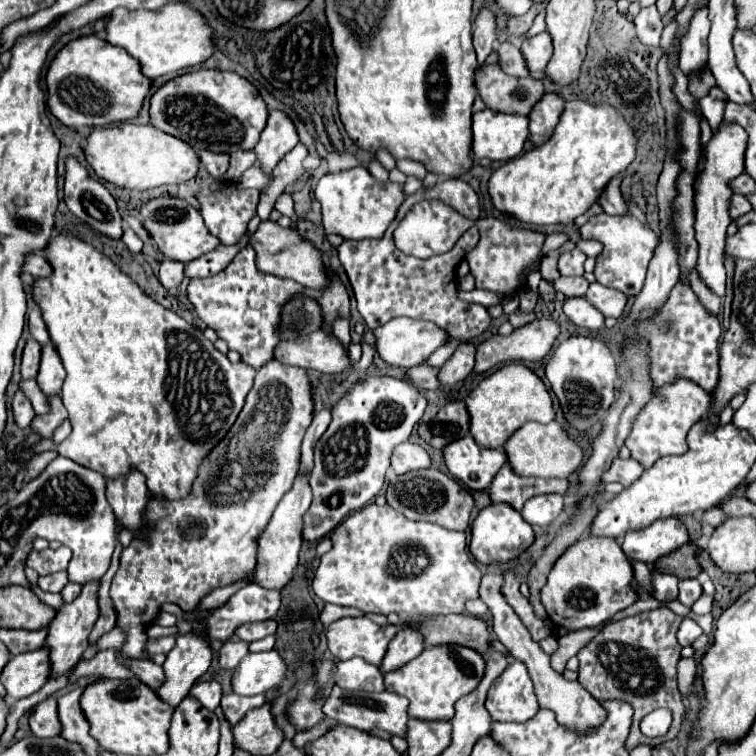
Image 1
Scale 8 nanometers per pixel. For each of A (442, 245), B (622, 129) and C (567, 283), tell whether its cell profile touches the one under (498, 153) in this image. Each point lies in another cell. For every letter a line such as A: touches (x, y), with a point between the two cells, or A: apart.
A: apart
B: touches (511, 159)
C: apart

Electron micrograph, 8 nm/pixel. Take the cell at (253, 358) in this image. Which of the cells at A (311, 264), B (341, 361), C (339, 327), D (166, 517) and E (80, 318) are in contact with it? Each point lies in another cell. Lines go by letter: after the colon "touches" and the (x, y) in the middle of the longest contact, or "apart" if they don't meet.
A: touches (273, 274)
B: touches (273, 348)
C: apart
D: touches (265, 363)
E: touches (249, 365)

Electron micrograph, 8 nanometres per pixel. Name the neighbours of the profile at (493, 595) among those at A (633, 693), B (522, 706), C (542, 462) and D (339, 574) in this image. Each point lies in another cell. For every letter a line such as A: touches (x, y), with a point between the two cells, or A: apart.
A: touches (588, 691)
B: touches (531, 679)
C: apart
D: touches (479, 586)

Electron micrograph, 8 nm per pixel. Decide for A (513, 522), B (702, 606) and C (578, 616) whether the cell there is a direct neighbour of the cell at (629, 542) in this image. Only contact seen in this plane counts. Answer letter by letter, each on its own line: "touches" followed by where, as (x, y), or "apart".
A: apart
B: apart
C: touches (623, 550)

